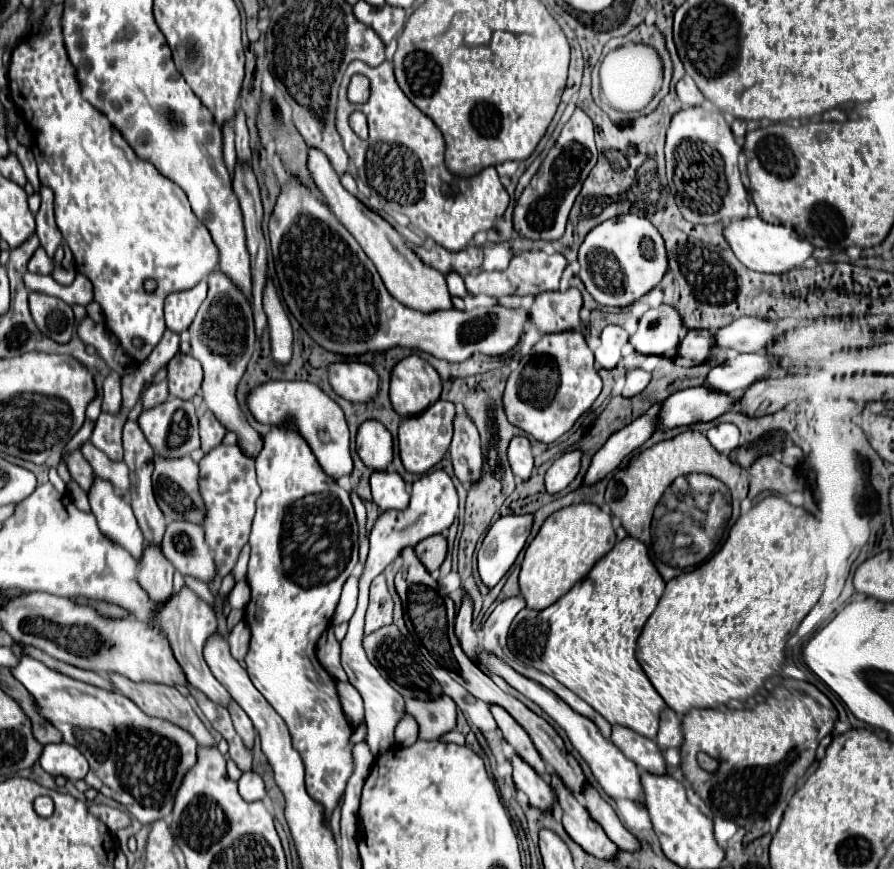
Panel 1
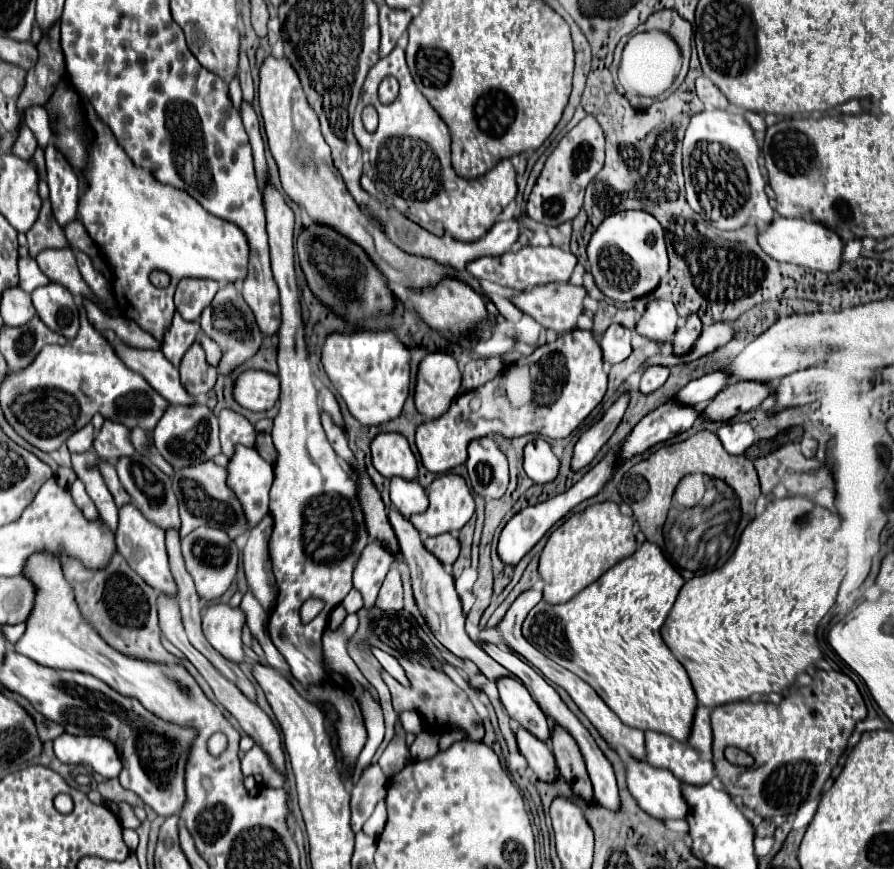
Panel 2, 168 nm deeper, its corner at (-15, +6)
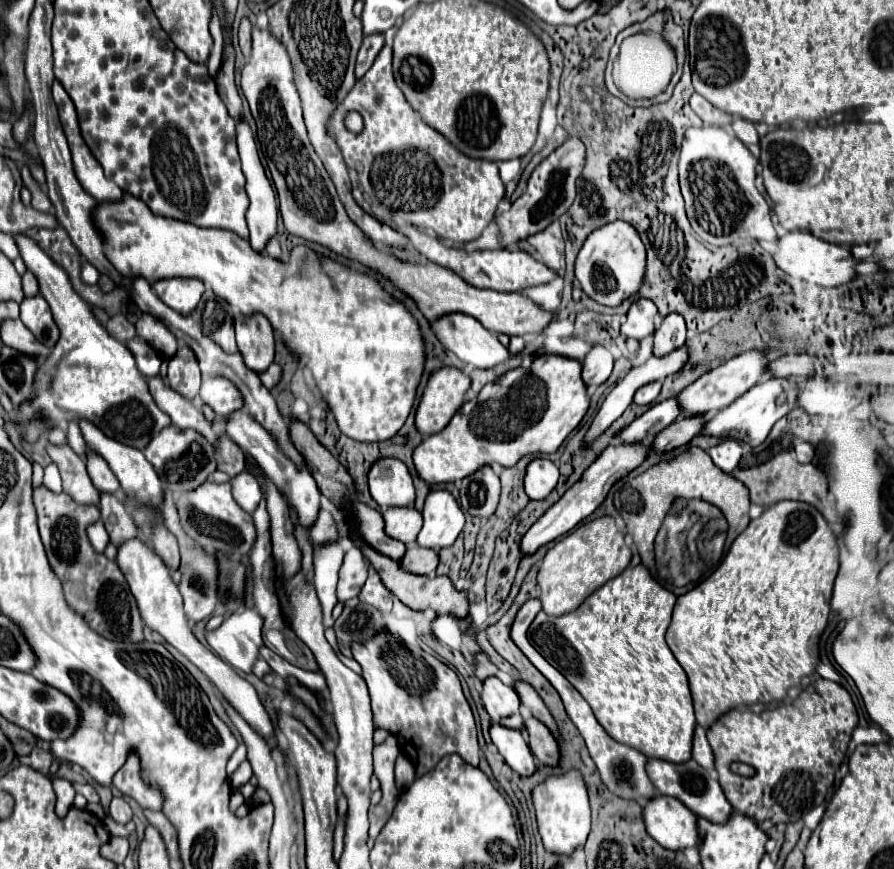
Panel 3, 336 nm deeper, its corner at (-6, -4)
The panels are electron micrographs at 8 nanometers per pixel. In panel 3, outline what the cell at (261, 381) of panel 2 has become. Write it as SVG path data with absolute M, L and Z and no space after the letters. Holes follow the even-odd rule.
M223 377L203 381L201 391L199 391L199 399L221 417L227 417L231 411L243 407L239 391L235 389L235 385L231 381L223 379Z

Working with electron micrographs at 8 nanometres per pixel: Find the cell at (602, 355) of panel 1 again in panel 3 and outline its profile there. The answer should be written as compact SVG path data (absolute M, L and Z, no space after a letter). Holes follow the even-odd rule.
M593 345L583 361L583 381L589 389L599 387L613 371L613 355L603 345Z

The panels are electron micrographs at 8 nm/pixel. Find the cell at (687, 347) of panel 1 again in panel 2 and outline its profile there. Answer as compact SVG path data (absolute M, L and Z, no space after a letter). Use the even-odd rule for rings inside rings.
M690 315L686 319L686 325L682 329L676 331L676 337L674 337L674 353L678 357L690 353L690 349L694 347L694 343L698 341L700 337L700 331L702 331L702 323L696 315Z

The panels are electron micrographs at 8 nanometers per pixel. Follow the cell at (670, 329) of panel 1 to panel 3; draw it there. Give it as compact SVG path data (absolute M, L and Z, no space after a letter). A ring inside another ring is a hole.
M651 299L633 301L627 311L627 319L621 325L621 333L625 337L635 337L635 339L643 339L647 335L653 335L655 315L657 315L657 307Z

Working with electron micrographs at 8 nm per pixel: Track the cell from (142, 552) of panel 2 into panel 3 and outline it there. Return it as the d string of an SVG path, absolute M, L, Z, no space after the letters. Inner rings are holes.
M131 539L131 541L125 541L119 547L117 565L123 571L129 587L131 587L131 593L133 593L133 597L137 601L143 623L149 625L153 631L157 631L179 653L183 653L195 667L199 667L207 675L207 679L217 687L217 691L223 695L223 699L227 699L227 703L231 703L231 707L235 711L239 711L241 717L245 717L245 721L259 735L263 735L267 741L271 741L273 735L275 735L275 727L273 727L273 723L269 719L269 713L265 711L255 687L249 681L245 681L231 665L227 665L227 661L223 661L219 655L215 655L209 647L205 647L193 635L193 631L189 627L189 621L187 621L187 617L183 613L181 593L179 593L177 585L173 583L173 579L169 575L169 569L167 569L167 565L163 565L161 557L157 553L153 553L153 549L147 543L143 543L141 539Z

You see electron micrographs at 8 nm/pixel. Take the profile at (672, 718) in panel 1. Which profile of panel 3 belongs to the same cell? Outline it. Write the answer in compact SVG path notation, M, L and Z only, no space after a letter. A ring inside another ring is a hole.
M695 727L695 737L693 737L693 759L705 767L705 769L713 769L715 767L715 757L713 757L713 751L707 743L707 737L705 737L705 729L703 727Z

